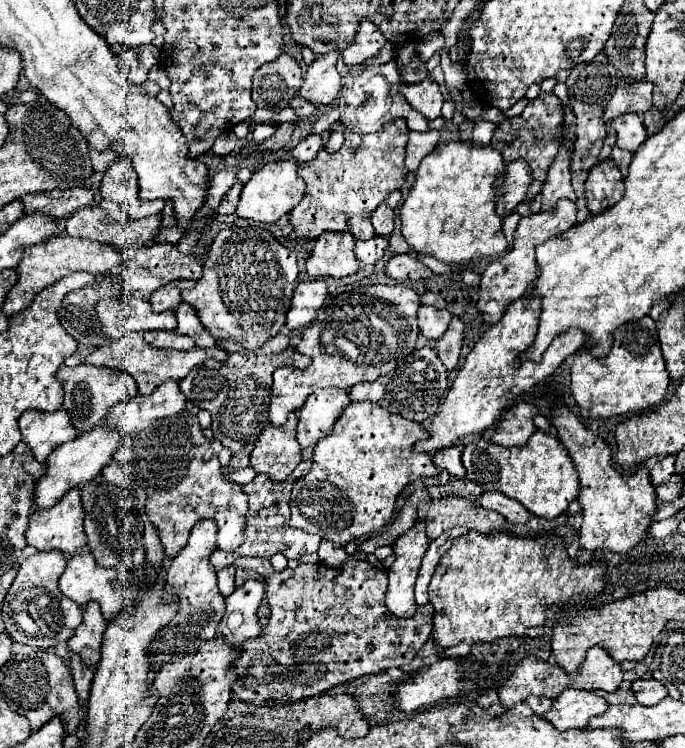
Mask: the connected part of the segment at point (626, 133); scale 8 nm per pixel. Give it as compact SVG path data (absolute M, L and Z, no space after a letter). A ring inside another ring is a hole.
M637 114L617 116L617 120L611 120L611 126L617 130L617 146L623 150L635 152L647 140L647 130Z

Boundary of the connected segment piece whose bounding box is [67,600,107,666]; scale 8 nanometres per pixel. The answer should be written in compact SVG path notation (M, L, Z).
M97 602L85 604L85 616L77 632L67 640L67 646L71 652L77 652L85 664L97 666L101 658L101 636L105 632L105 618L101 616L101 610L97 608Z

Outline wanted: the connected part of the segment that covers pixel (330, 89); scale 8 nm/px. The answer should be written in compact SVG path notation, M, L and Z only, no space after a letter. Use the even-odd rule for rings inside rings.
M329 52L329 54L319 54L315 62L307 68L305 82L299 90L299 94L311 102L311 104L329 104L335 100L335 96L341 90L341 76L335 68L337 58L341 52Z

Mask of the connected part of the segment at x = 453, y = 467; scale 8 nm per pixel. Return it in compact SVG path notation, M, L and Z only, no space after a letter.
M453 446L453 448L443 448L441 452L435 454L435 464L443 470L447 470L453 476L465 476L465 470L461 466L461 446Z

